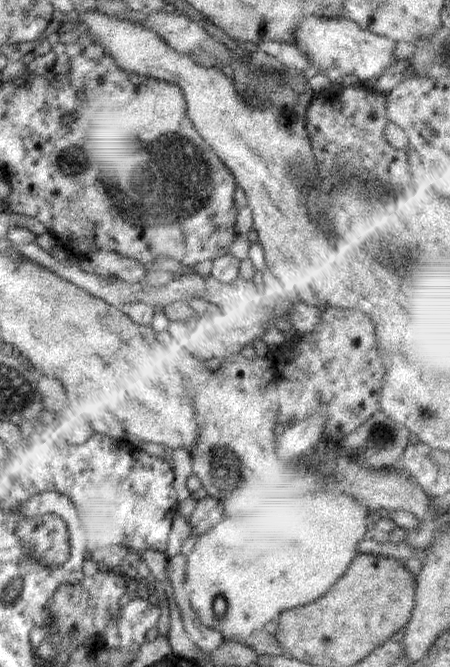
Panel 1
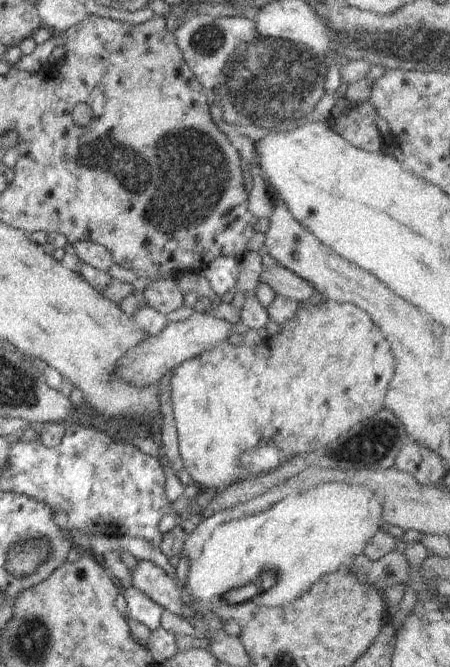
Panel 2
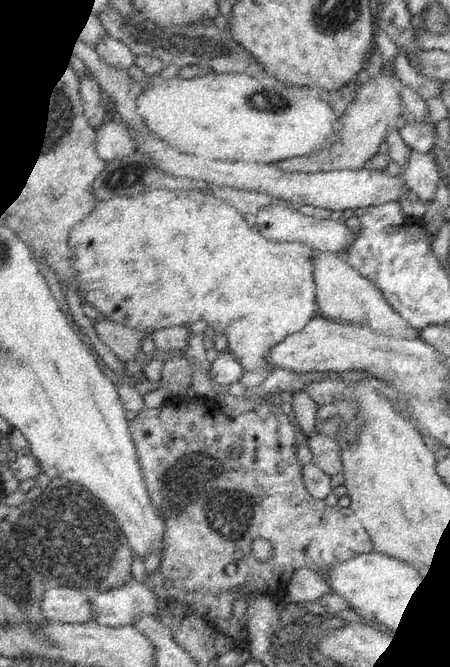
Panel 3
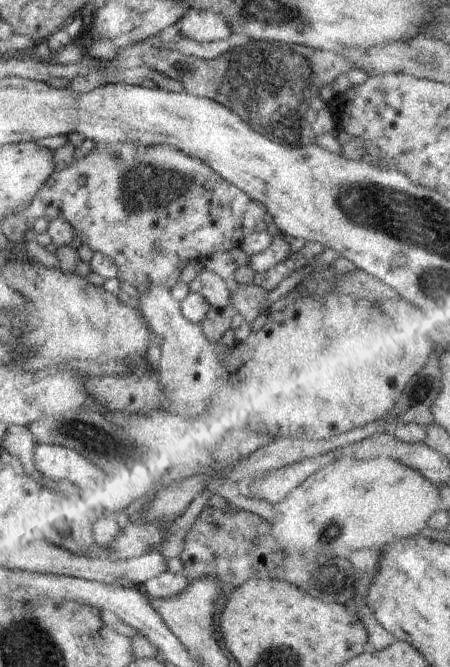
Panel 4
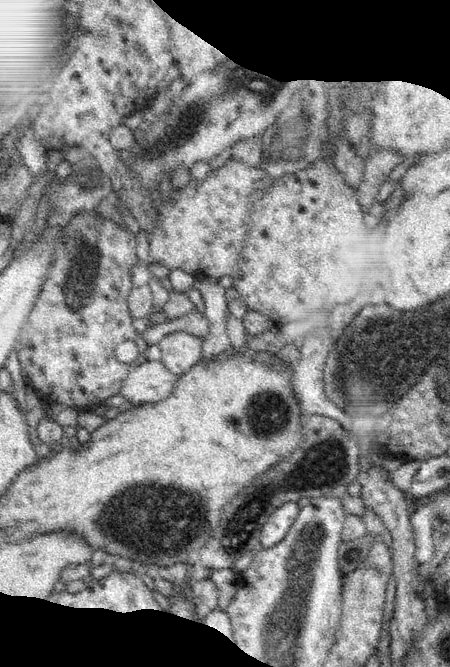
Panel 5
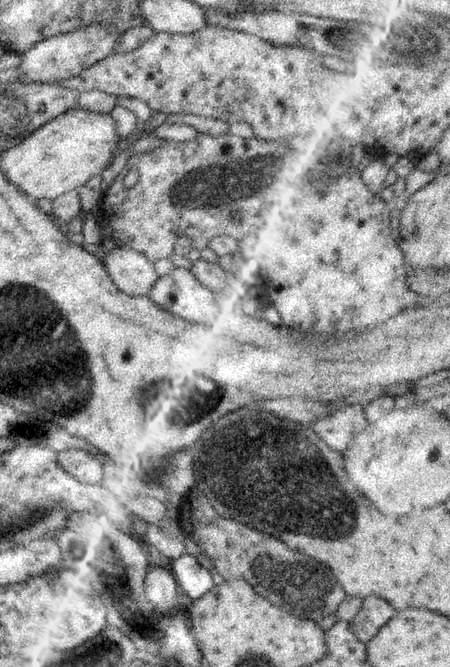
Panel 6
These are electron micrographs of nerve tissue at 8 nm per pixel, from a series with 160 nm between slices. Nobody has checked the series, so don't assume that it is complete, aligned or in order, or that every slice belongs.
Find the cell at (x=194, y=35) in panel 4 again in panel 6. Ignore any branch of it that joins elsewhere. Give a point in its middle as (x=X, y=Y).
(x=165, y=12)

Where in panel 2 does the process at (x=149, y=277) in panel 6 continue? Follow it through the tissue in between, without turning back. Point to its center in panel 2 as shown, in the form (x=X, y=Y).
(x=328, y=368)

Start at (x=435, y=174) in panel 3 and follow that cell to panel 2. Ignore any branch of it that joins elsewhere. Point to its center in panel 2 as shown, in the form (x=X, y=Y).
(x=152, y=581)

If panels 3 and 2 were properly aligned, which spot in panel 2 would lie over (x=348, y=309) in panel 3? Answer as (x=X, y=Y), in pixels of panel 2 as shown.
(x=127, y=412)

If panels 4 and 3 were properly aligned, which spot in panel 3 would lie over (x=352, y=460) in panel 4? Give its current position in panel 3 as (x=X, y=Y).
(x=177, y=162)

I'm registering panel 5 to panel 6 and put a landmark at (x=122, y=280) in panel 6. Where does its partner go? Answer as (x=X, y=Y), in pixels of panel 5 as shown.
(x=130, y=400)

